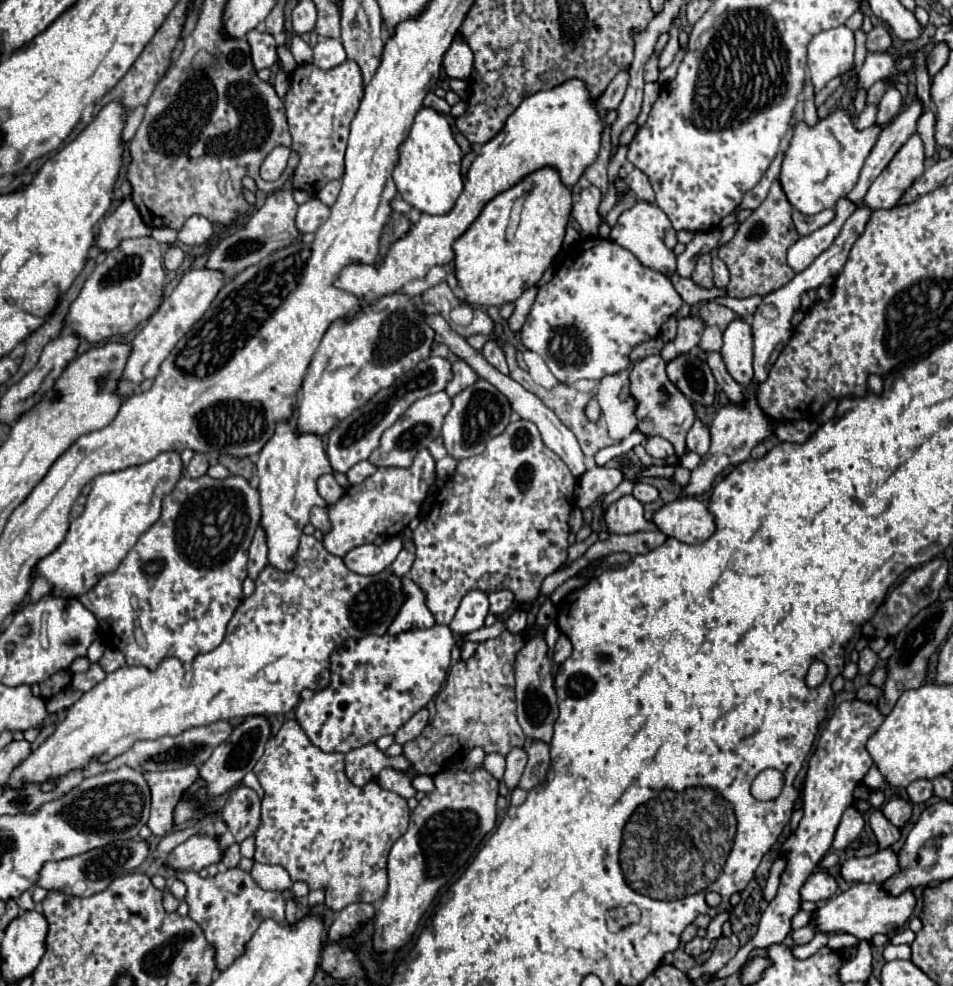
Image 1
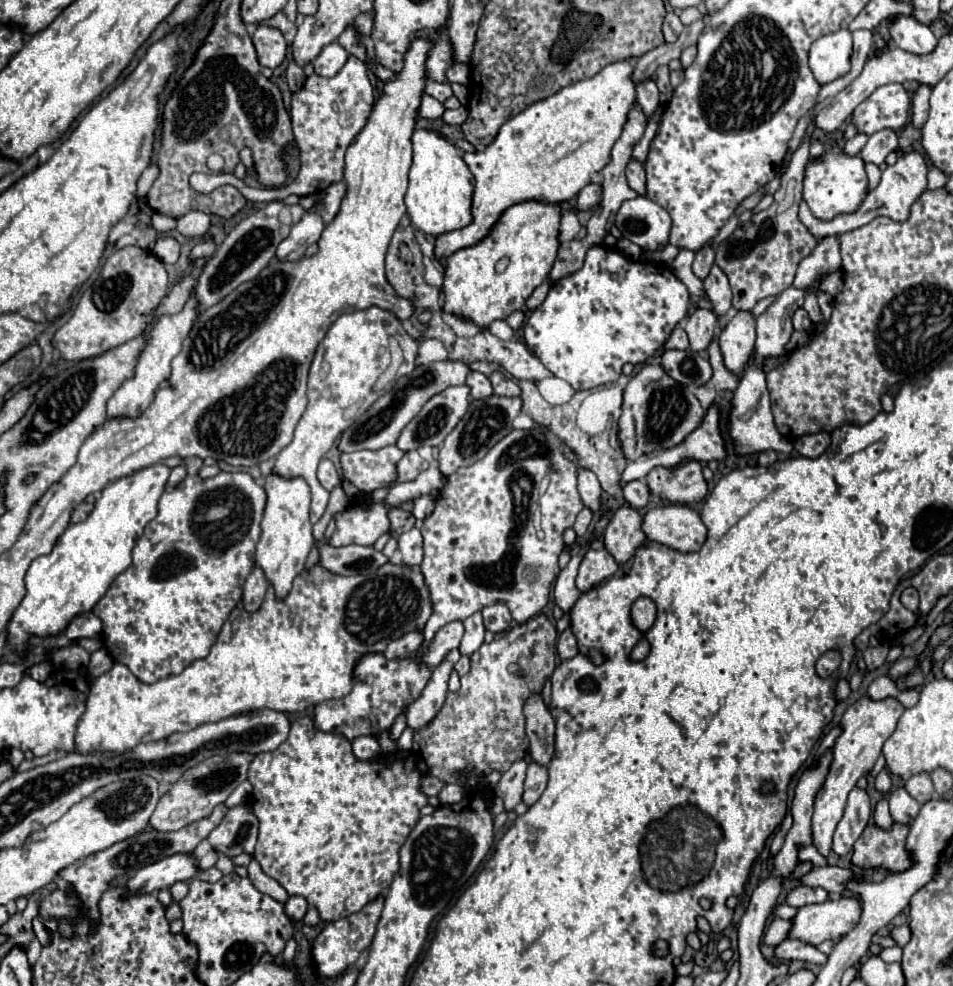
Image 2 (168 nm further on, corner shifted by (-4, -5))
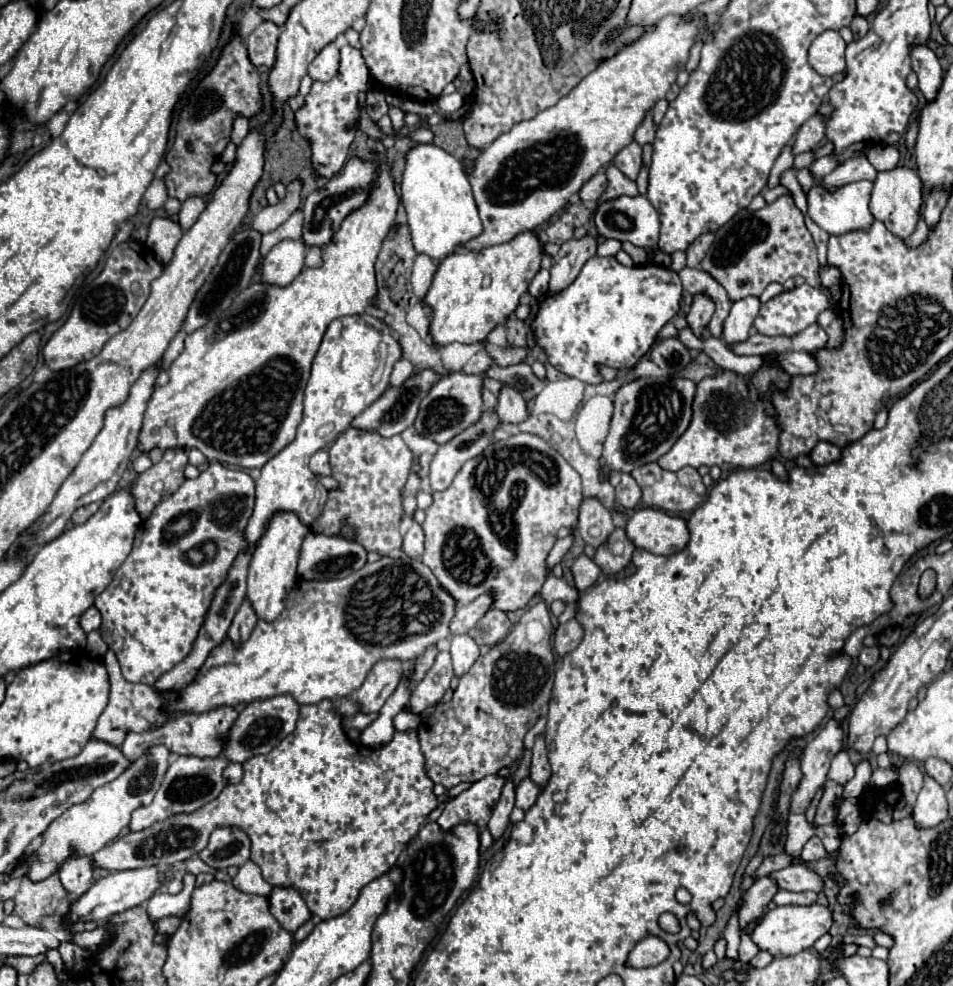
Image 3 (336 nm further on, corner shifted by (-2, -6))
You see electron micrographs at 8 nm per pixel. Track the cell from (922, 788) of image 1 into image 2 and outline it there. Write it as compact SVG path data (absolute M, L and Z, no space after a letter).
M926 772L912 776L912 778L904 784L904 788L906 788L908 794L910 794L916 802L920 802L920 804L926 804L926 800L932 800L932 798L934 798L934 784L932 784L932 780L930 780L930 776L928 776Z

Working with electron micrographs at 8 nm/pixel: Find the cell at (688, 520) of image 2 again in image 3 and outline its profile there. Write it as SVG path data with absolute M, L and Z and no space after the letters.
M642 507L628 519L626 535L638 549L654 555L678 553L690 537L684 519L652 507Z

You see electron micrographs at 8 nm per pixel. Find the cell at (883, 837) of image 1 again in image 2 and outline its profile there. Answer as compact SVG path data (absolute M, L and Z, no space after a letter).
M882 798L882 800L876 804L874 822L876 822L876 826L882 828L882 830L890 830L890 828L894 826L894 820L892 820L892 816L890 816L890 812L888 812L888 802L886 802L886 798Z

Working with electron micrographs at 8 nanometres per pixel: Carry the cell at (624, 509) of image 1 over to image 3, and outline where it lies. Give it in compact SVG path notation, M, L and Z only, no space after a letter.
M616 529L608 541L596 549L594 563L602 569L604 575L614 575L620 573L628 563L634 553L634 543L626 537L624 529Z

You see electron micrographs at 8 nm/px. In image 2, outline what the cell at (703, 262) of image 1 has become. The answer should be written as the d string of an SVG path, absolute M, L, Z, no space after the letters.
M704 246L702 250L696 252L696 260L692 264L692 270L700 280L704 280L710 274L712 266L714 266L714 250L710 246Z

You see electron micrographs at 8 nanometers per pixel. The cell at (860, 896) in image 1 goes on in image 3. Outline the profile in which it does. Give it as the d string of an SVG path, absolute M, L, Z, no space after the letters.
M818 903L808 907L788 905L788 907L776 907L766 911L764 917L756 921L754 929L750 931L750 937L760 951L768 951L772 957L790 957L804 949L810 949L818 937L828 933L830 925L832 925L832 915L830 909L824 905Z

